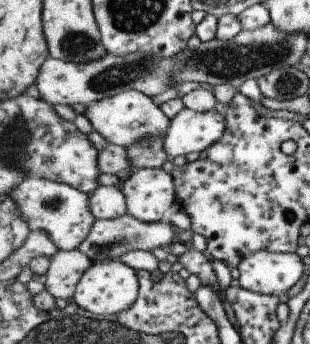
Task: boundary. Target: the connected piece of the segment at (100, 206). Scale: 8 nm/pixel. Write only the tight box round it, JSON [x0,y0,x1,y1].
[91,186,129,220]

